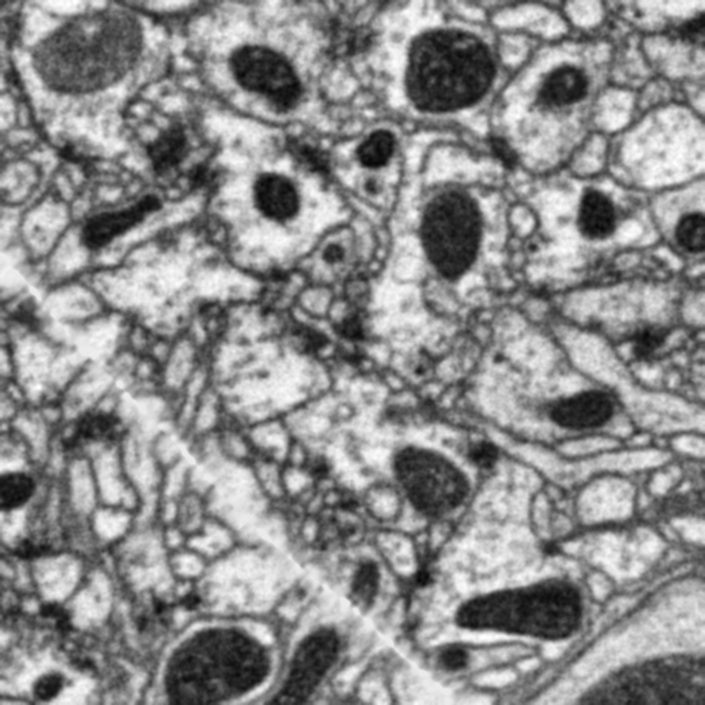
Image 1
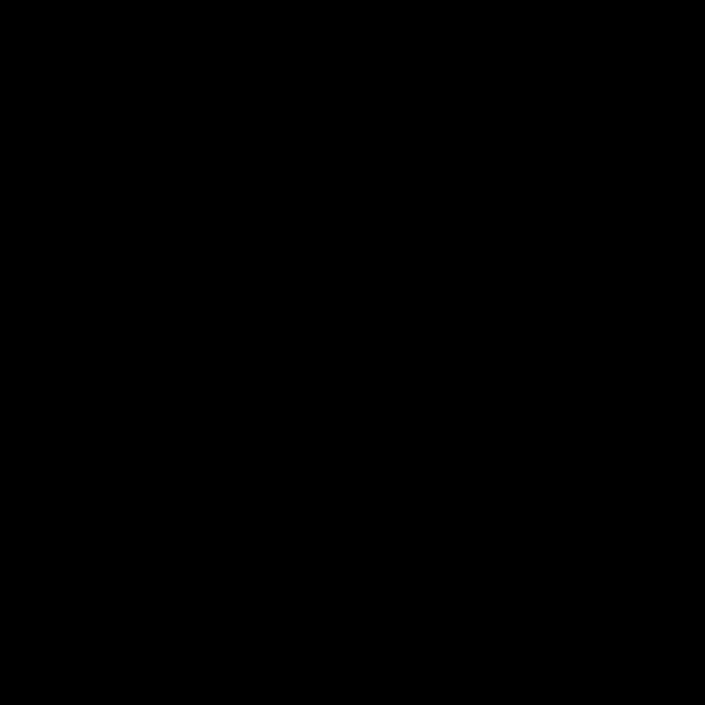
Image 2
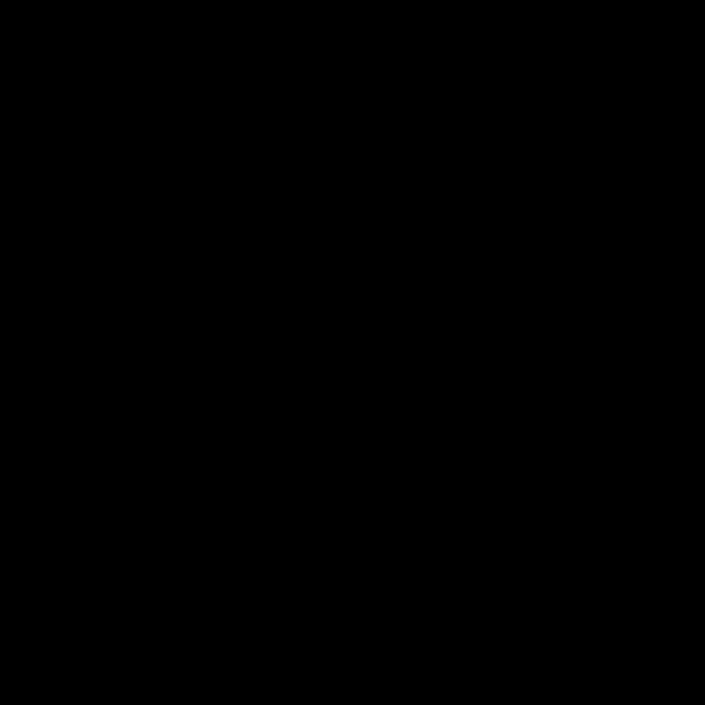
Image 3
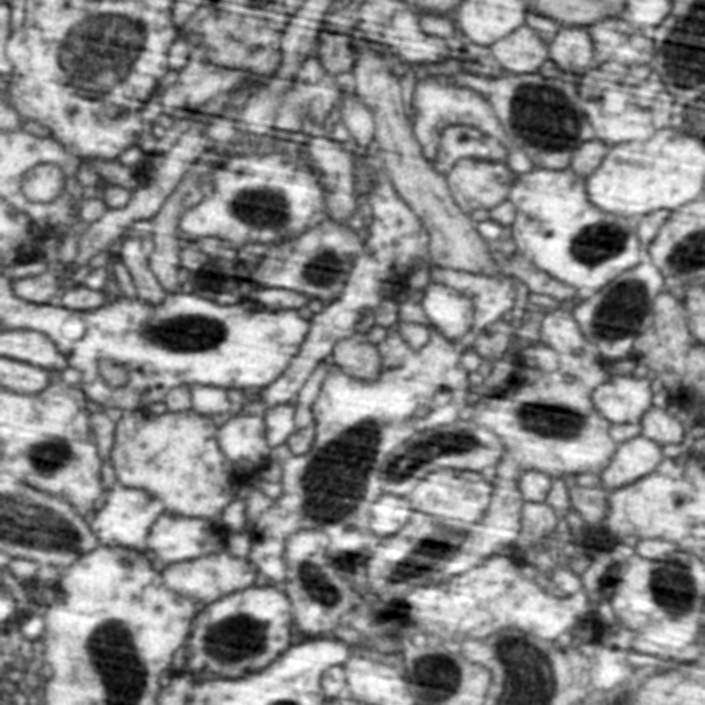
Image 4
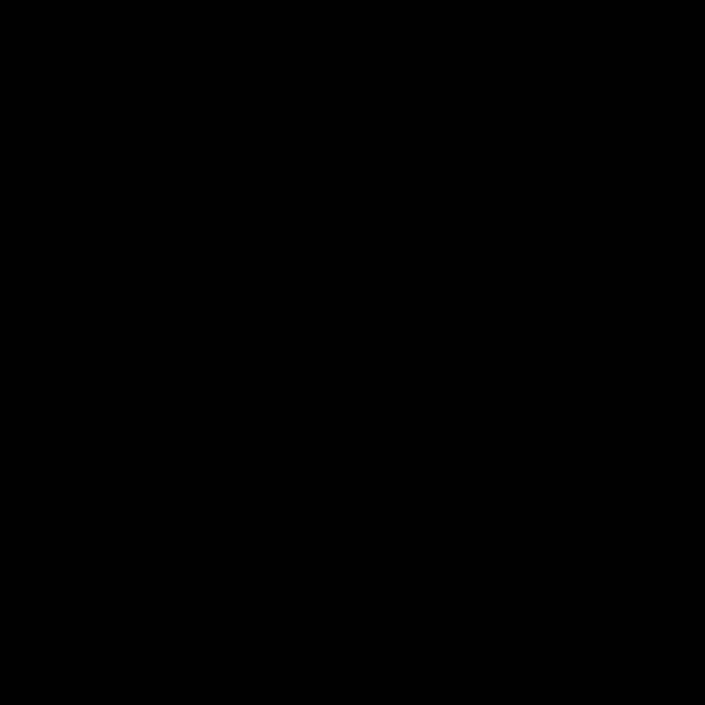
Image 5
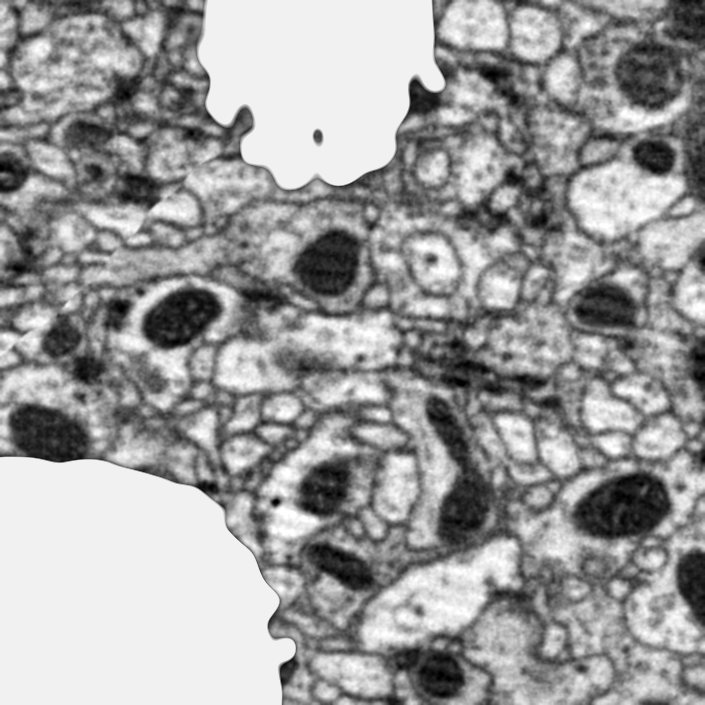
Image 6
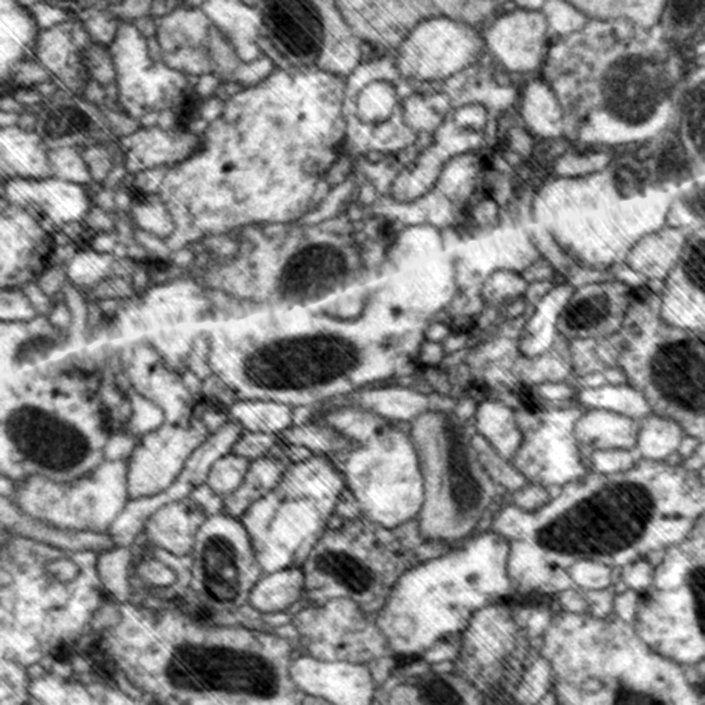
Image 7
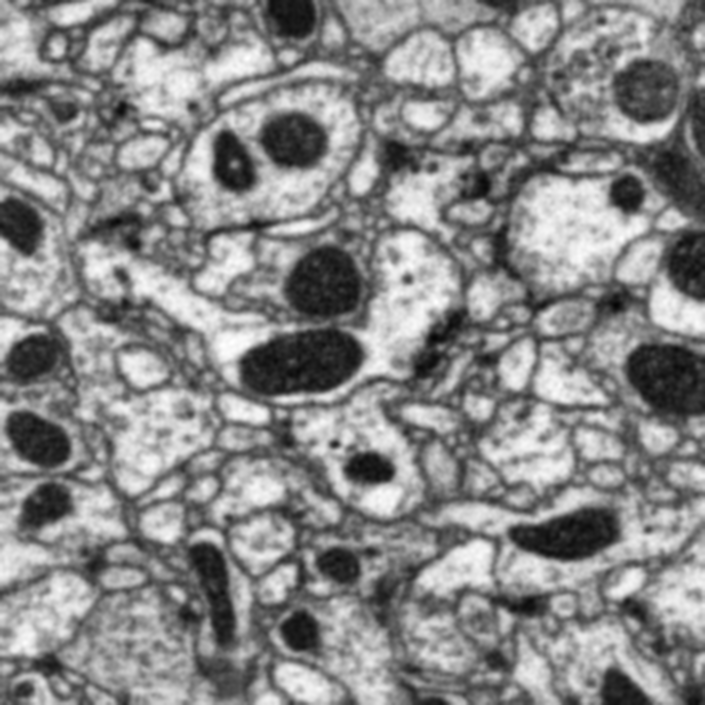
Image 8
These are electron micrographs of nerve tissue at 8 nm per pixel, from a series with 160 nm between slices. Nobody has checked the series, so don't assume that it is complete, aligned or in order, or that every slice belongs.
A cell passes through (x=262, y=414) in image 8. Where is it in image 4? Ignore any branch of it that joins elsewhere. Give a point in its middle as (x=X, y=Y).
(x=279, y=421)

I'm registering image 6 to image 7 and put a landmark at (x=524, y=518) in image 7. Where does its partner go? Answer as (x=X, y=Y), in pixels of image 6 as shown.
(x=527, y=510)

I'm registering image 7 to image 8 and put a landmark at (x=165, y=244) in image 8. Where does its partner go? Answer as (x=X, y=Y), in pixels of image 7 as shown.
(x=158, y=246)

